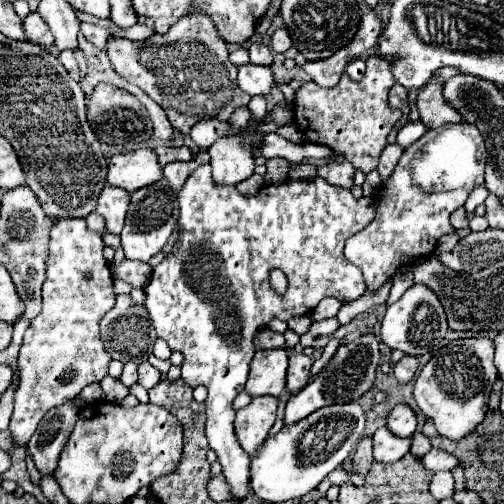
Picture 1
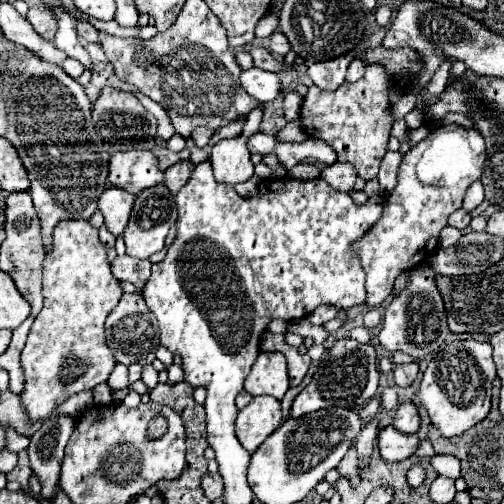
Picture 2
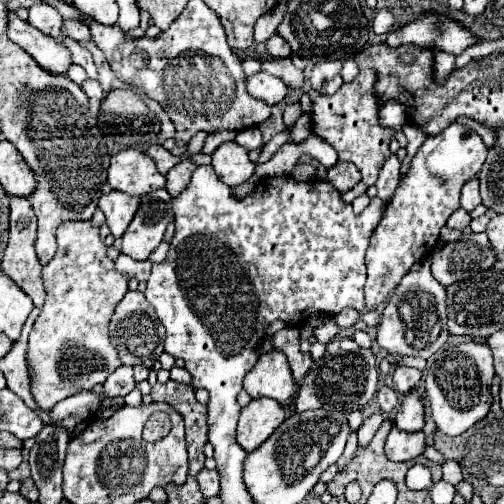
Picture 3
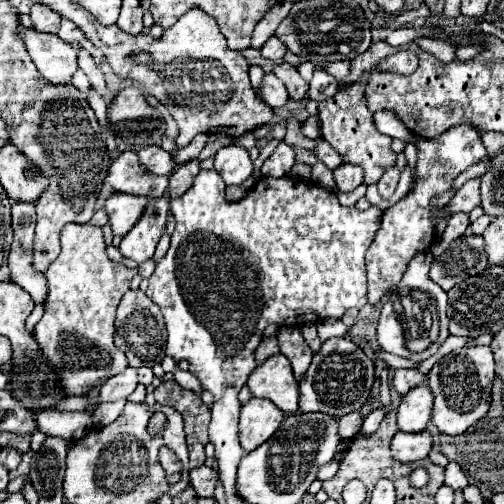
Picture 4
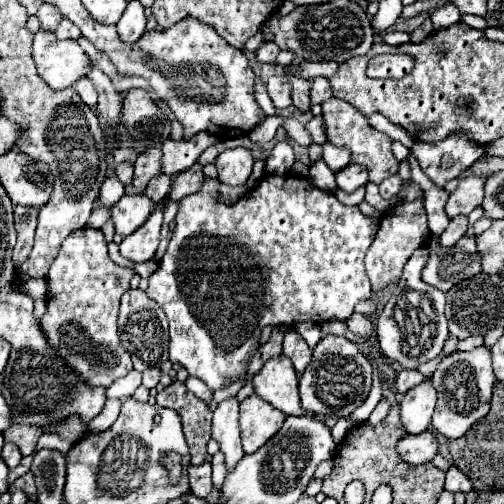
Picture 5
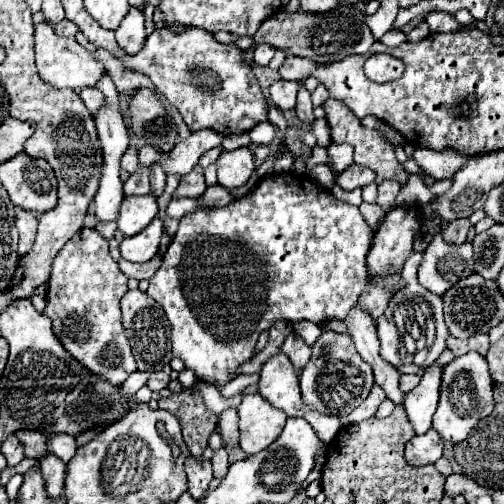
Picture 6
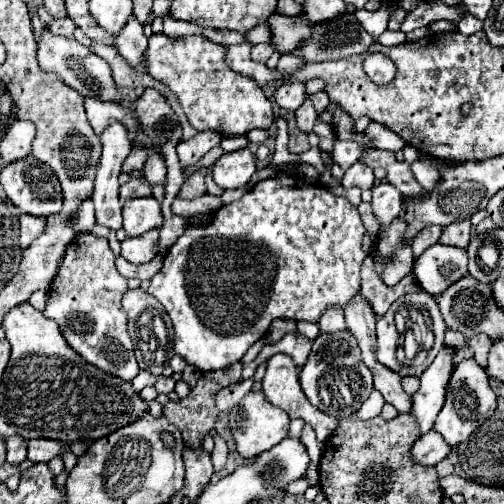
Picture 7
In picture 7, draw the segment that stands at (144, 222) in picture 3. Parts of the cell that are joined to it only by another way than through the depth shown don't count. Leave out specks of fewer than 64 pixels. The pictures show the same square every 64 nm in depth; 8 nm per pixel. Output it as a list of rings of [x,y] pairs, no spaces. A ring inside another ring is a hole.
[[[158,230],[122,242],[122,256],[132,264],[150,262],[158,252]]]

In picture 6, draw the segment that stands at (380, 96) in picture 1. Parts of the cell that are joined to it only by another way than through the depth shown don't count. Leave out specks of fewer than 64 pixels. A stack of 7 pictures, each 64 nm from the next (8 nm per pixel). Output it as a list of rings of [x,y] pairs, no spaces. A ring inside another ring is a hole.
[[[328,98],[324,102],[324,110],[326,110],[326,120],[328,120],[328,126],[330,126],[330,132],[332,132],[332,142],[336,142],[336,144],[342,144],[342,142],[352,144],[354,146],[354,162],[360,164],[360,166],[372,168],[374,174],[376,174],[376,182],[396,180],[396,182],[404,184],[408,180],[406,172],[402,170],[402,164],[394,156],[392,144],[388,144],[388,140],[384,140],[384,136],[380,136],[378,130],[366,130],[362,126],[360,118],[356,118],[352,114],[352,110],[348,110],[346,104],[340,104],[334,98]]]

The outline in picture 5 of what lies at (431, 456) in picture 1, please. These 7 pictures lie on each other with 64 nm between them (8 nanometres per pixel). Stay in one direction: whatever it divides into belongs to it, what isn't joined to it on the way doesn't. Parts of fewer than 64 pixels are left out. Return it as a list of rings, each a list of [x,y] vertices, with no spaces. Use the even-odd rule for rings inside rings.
[[[450,466],[450,470],[446,472],[444,488],[450,492],[468,492],[468,490],[472,490],[472,484],[464,472],[460,472],[456,466]]]

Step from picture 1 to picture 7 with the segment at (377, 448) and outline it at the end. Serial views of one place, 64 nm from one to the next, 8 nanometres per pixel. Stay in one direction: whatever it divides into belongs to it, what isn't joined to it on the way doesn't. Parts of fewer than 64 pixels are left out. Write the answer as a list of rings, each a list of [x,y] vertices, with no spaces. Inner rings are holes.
[[[434,430],[420,436],[420,440],[416,440],[416,444],[412,444],[412,448],[410,448],[412,460],[416,464],[424,464],[424,466],[436,466],[440,460],[444,460],[448,456],[448,452],[450,452],[450,446]]]

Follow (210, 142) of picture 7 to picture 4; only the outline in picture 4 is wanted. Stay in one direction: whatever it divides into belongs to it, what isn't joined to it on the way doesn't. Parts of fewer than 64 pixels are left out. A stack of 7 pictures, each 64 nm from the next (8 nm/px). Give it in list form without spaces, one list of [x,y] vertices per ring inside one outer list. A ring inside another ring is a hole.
[[[200,134],[200,136],[196,136],[186,148],[180,148],[180,150],[176,150],[176,152],[172,152],[170,150],[170,154],[172,154],[172,158],[178,162],[178,164],[182,164],[182,160],[184,158],[198,158],[198,154],[200,154],[200,150],[204,148],[204,144],[206,144],[206,134]]]

